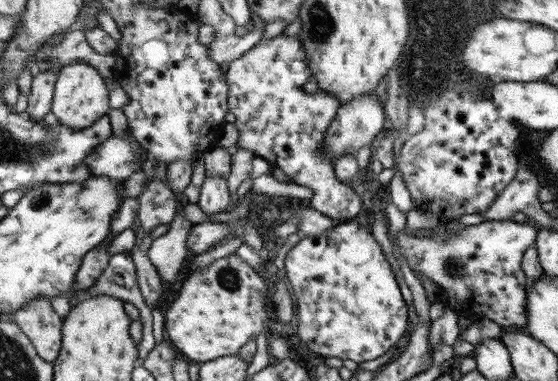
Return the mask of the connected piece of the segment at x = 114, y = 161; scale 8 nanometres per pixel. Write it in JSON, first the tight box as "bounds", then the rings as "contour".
{"bounds":[85,129,141,179],"contour":[[[128,129],[128,137],[112,136],[88,156],[85,164],[93,175],[107,175],[111,179],[127,179],[136,169],[140,158],[141,143]]]}

